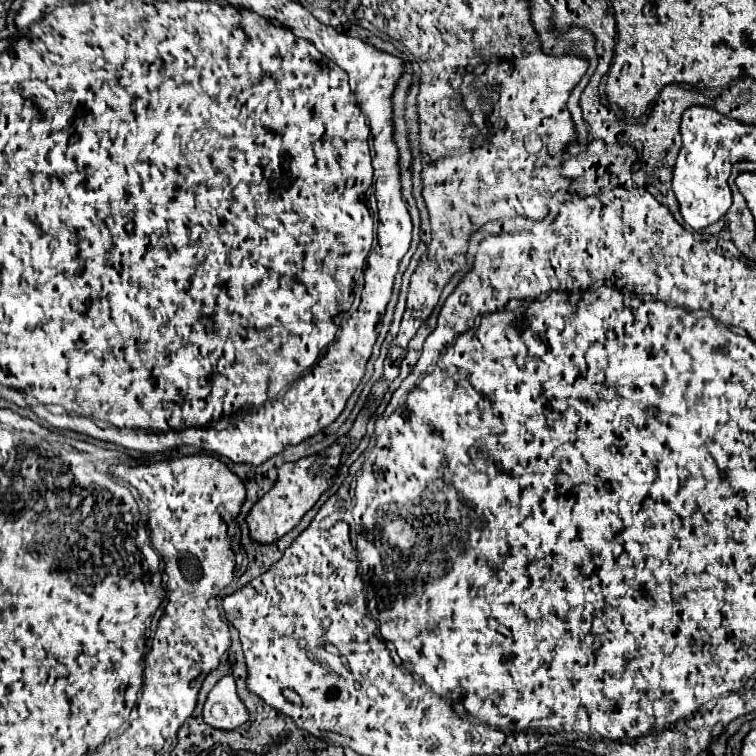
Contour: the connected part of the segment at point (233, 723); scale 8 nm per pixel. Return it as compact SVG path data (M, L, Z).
M223 676L207 696L203 718L209 726L219 730L235 730L249 720L249 710L237 696L233 676Z

